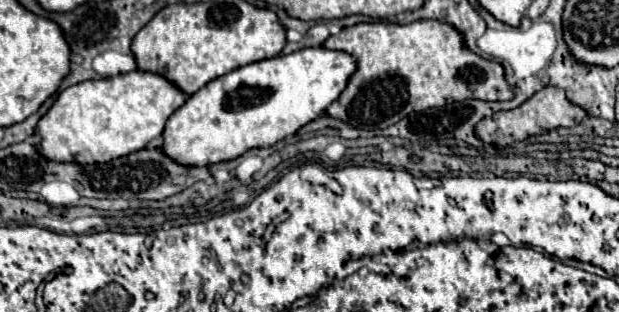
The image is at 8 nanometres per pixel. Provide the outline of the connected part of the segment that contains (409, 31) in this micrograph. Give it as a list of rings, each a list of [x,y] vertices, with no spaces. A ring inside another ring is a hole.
[[[418,20],[406,26],[382,22],[356,24],[326,38],[322,46],[348,52],[356,58],[356,70],[348,86],[326,110],[328,116],[352,128],[384,130],[410,112],[440,108],[442,100],[444,104],[466,98],[494,102],[514,96],[512,86],[504,80],[504,68],[466,50],[460,32],[444,22]]]

